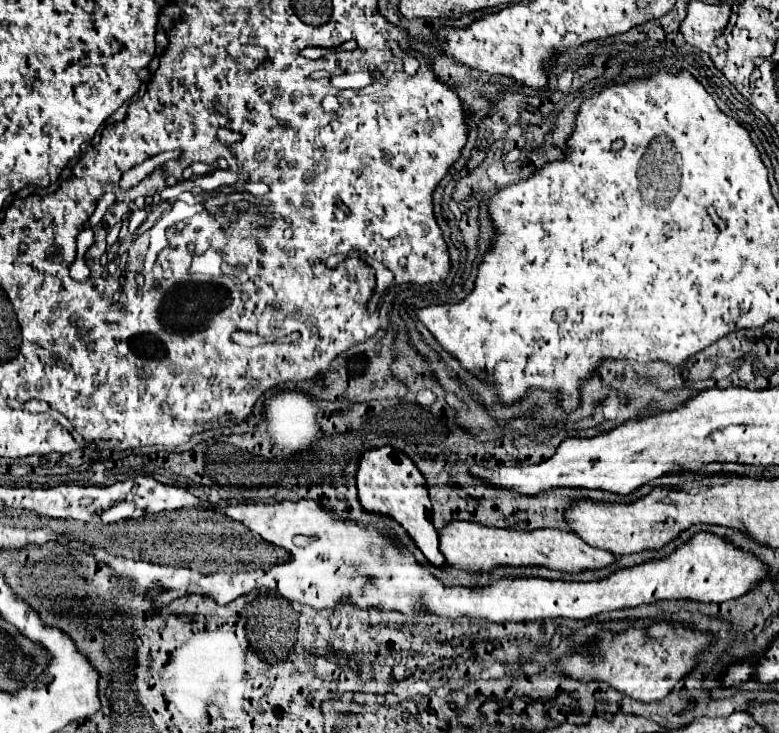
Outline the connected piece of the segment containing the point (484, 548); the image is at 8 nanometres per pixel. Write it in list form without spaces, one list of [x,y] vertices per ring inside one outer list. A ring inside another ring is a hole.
[[[459,519],[449,521],[439,533],[439,551],[445,555],[447,563],[469,571],[489,571],[497,565],[547,565],[567,573],[579,573],[583,569],[599,569],[615,561],[611,553],[587,545],[571,531],[533,529],[523,533],[519,529],[495,529],[475,521]]]

